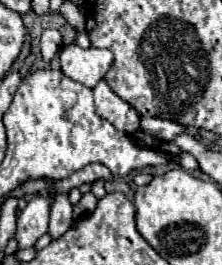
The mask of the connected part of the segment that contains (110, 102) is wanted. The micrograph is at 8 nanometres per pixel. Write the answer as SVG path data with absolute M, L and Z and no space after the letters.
M100 80L98 86L94 88L94 104L96 114L108 120L116 130L126 134L134 134L140 130L140 116L136 114L136 110L122 98L118 98L110 90L106 80Z

